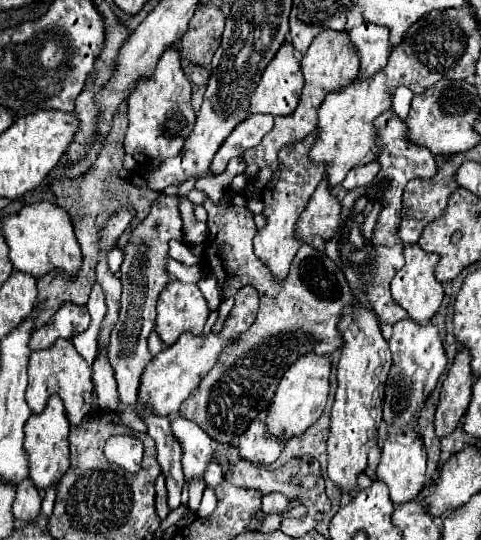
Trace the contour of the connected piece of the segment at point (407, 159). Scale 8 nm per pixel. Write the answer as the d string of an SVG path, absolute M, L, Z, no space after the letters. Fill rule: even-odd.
M392 108L374 120L374 128L380 146L376 156L380 172L374 182L370 182L370 186L350 190L342 198L342 222L332 240L326 242L326 254L334 264L340 266L350 288L362 298L362 302L366 302L378 314L378 324L384 326L396 324L408 316L406 310L402 310L390 296L390 280L404 266L404 244L398 238L402 190L412 178L432 178L438 166L426 148L406 142L406 126L402 126L402 120L394 114ZM344 248L350 254L344 256Z

